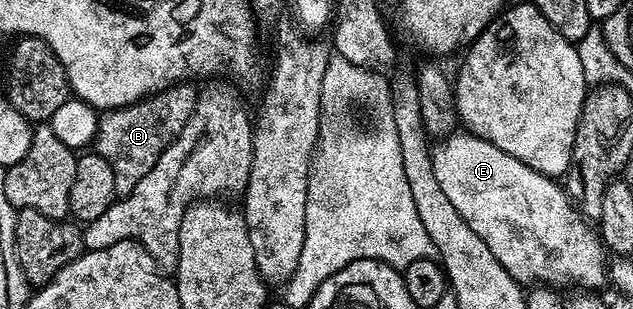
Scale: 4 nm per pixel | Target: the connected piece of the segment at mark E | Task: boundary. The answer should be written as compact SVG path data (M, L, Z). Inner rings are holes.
M454 134L432 145L431 157L439 190L463 214L463 222L487 242L491 254L499 258L499 266L522 286L552 286L558 290L601 290L607 284L607 249L601 243L598 229L584 218L570 199L566 189L554 177L544 176L531 166L511 158L499 146L472 134Z

